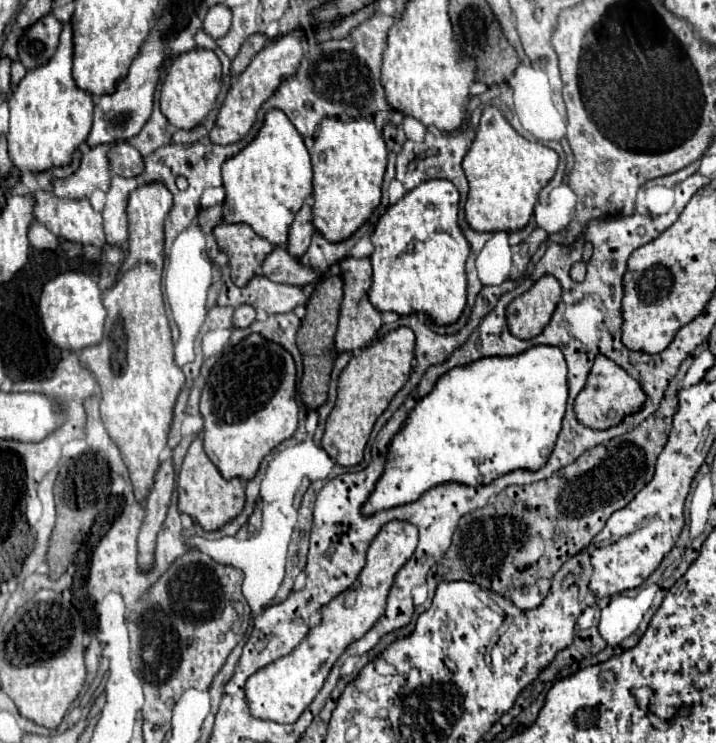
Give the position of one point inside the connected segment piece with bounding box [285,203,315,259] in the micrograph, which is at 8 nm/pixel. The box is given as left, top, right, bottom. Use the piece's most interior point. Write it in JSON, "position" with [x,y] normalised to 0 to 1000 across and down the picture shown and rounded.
{"position":[420,308]}

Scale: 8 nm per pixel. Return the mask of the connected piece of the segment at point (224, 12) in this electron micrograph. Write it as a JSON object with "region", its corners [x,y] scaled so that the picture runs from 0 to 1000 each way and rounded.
{"region":[[[297,7],[286,26],[284,26],[284,42],[289,47],[295,47],[297,52],[306,52],[311,47],[317,47],[317,42],[323,39],[323,15],[314,7]]]}

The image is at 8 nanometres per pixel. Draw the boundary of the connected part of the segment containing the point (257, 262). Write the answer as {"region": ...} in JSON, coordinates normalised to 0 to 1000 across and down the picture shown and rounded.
{"region":[[[306,300],[297,316],[309,338],[320,346],[323,376],[331,386],[345,384],[345,378],[362,365],[367,349],[381,338],[381,330],[362,319],[348,303],[339,300]]]}

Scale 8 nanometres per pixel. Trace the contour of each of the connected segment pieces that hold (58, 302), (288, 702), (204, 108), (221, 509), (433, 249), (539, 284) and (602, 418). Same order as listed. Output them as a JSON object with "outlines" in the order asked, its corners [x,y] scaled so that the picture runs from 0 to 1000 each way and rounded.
{"outlines":[[[[94,365],[66,378],[54,402],[54,421],[57,421],[57,435],[66,454],[82,470],[113,472],[116,467],[135,464],[144,456],[147,413],[141,408],[141,389],[119,367]]],[[[543,701],[532,709],[532,715],[527,717],[527,723],[518,728],[515,739],[513,739],[513,758],[507,763],[507,769],[501,771],[499,782],[493,785],[490,793],[473,798],[471,803],[465,803],[459,812],[454,812],[448,817],[448,836],[446,841],[434,844],[432,852],[426,855],[426,860],[398,884],[376,892],[373,898],[356,903],[345,919],[342,919],[342,935],[345,935],[345,946],[351,954],[351,962],[359,968],[373,968],[373,970],[384,970],[384,973],[409,973],[418,968],[418,962],[434,949],[437,938],[446,933],[446,927],[451,925],[465,892],[471,890],[471,884],[485,873],[485,868],[490,868],[493,863],[504,860],[524,838],[527,833],[538,825],[538,814],[541,814],[541,798],[552,782],[554,769],[560,766],[560,760],[566,760],[568,752],[574,752],[574,747],[580,744],[582,736],[582,709],[568,704],[568,701]]],[[[272,63],[242,79],[225,117],[225,149],[247,174],[275,171],[297,147],[309,122],[309,82],[295,66]]],[[[270,591],[258,618],[256,629],[247,645],[247,664],[250,664],[250,688],[261,690],[272,704],[278,704],[284,712],[297,715],[328,699],[339,680],[342,680],[342,661],[334,642],[311,645],[306,631],[297,626],[297,620],[286,612],[281,591]]],[[[602,241],[568,257],[560,271],[543,276],[543,281],[529,292],[518,314],[521,341],[515,346],[521,357],[515,405],[527,419],[549,419],[554,424],[574,424],[580,419],[591,419],[613,437],[627,437],[641,429],[652,408],[649,351],[655,343],[655,327],[638,303],[638,281],[641,260],[635,249],[624,241]]],[[[758,370],[744,381],[739,392],[719,400],[708,410],[705,424],[711,445],[725,456],[742,456],[753,451],[767,435],[781,402],[781,378],[772,370]]],[[[834,478],[831,489],[823,499],[820,515],[817,515],[814,526],[809,526],[809,532],[803,534],[800,548],[803,548],[803,561],[817,575],[848,577],[853,572],[867,569],[873,559],[895,550],[898,540],[901,540],[901,529],[892,521],[892,515],[876,499],[870,499],[865,491],[859,491],[853,483],[848,483],[845,478]]]]}

